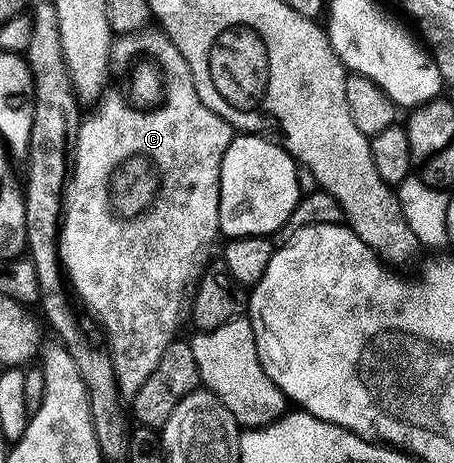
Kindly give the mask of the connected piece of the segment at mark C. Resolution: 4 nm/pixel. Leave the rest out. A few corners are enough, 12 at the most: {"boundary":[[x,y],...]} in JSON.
{"boundary":[[161,54],[154,108],[109,86],[82,119],[66,277],[132,398],[219,240],[234,128],[179,116],[191,66]]}

